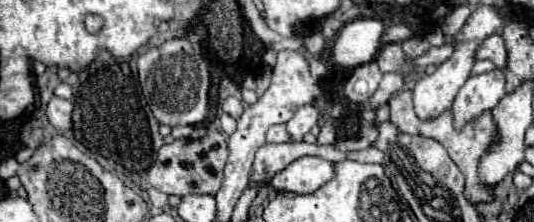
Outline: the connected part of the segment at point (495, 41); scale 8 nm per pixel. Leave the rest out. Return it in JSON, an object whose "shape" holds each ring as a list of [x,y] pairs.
{"shape":[[[492,35],[484,41],[484,45],[480,45],[478,53],[476,53],[476,59],[490,59],[494,61],[494,65],[498,69],[506,69],[506,59],[508,59],[508,51],[506,51],[506,45],[504,45],[504,39],[502,35]]]}

